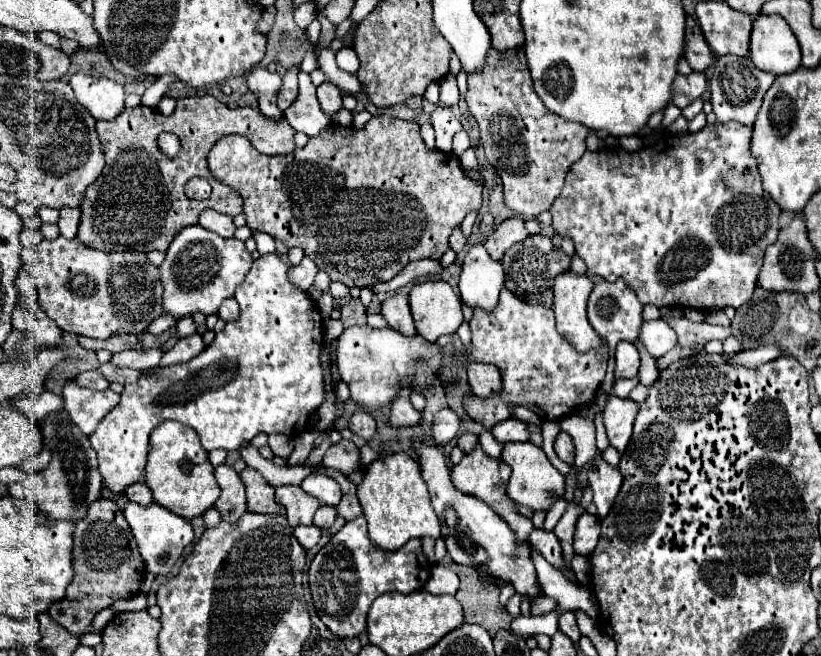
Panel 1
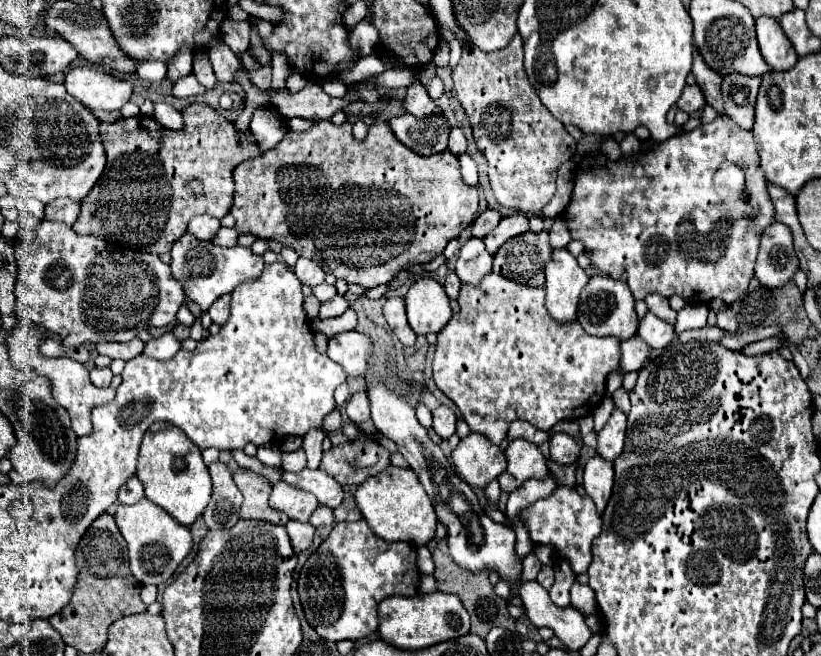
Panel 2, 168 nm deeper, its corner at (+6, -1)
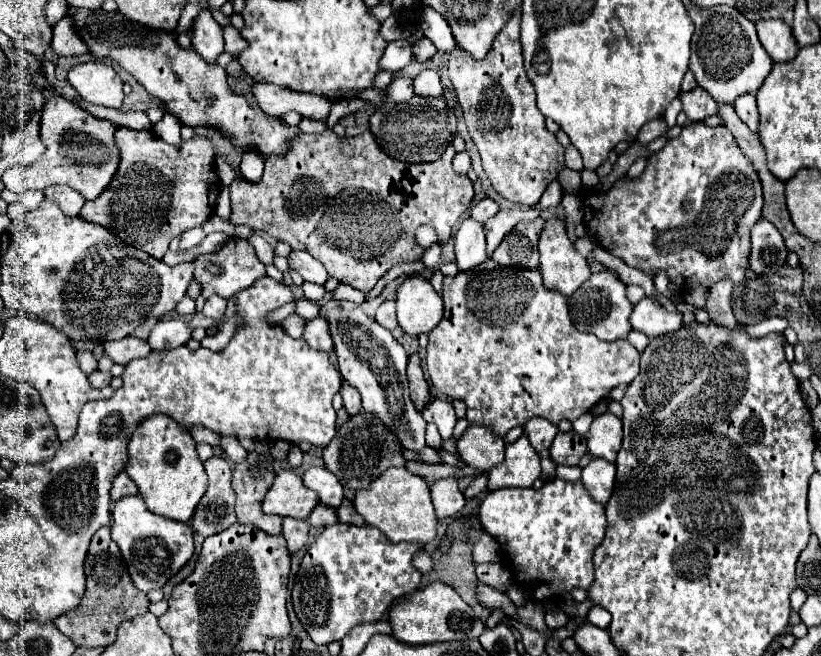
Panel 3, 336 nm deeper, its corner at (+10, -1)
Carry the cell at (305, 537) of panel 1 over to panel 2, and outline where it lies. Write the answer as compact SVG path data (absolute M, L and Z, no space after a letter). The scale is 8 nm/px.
M288 521L286 523L286 531L290 535L292 547L296 553L308 549L312 545L312 537L314 537L314 527L310 523L298 523L298 521Z

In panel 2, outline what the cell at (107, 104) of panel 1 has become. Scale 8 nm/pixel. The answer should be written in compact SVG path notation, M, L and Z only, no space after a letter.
M74 67L66 73L66 89L90 111L122 109L130 101L132 83L94 67Z

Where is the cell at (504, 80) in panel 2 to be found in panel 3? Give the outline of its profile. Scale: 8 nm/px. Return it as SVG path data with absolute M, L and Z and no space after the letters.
M518 9L518 13L502 27L490 53L482 61L476 61L470 53L464 53L462 49L454 49L448 61L448 77L454 85L458 103L464 111L468 133L480 151L482 167L492 187L496 189L496 193L500 193L504 199L516 205L534 207L540 201L548 183L552 183L562 171L564 147L558 143L556 135L546 129L546 119L536 105L536 93L530 79L524 73L522 63L524 59L522 59L522 47L520 47L520 9Z

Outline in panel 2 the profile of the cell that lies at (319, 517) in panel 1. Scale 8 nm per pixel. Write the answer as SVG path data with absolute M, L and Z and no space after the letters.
M320 505L320 507L314 511L314 515L310 517L310 523L312 523L314 527L320 527L320 525L334 525L334 513L332 513L332 509Z

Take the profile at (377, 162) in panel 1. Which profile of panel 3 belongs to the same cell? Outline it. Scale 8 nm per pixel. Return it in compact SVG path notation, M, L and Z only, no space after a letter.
M326 129L326 133L320 133L320 135L298 135L294 141L290 141L290 147L286 153L282 155L268 155L266 157L266 163L264 163L264 175L260 181L252 183L244 177L238 177L230 183L230 203L232 203L232 217L230 221L234 225L248 225L250 229L254 231L264 231L268 235L272 235L274 239L278 241L284 241L288 243L292 249L306 249L310 251L316 259L320 259L326 269L328 269L328 275L342 281L342 283L348 283L352 285L354 289L362 291L362 293L368 293L376 281L386 273L390 271L394 265L400 265L400 263L406 263L406 261L420 261L422 255L424 255L424 247L420 247L416 243L416 229L420 225L432 225L438 233L438 245L444 245L450 237L452 237L452 227L468 213L470 205L472 205L472 197L474 197L474 189L472 189L472 181L466 177L466 175L456 175L454 169L452 169L452 157L454 157L454 147L450 145L442 157L434 163L404 163L404 161L398 161L394 157L390 157L388 153L384 153L380 149L380 145L376 143L374 135L370 131L366 133L360 133L356 137L338 137L332 129Z

